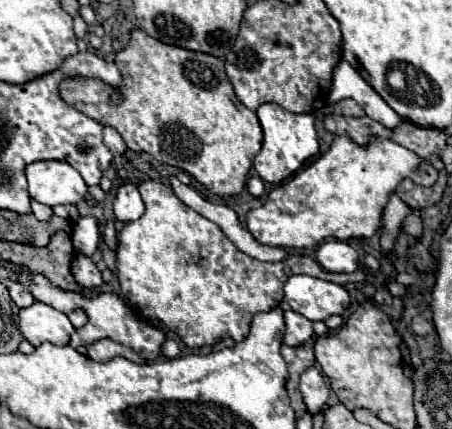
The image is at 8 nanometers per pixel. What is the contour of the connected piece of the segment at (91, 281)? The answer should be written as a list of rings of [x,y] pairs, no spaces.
[[[76,254],[74,264],[72,264],[72,274],[74,274],[76,282],[78,282],[82,288],[94,290],[94,288],[100,288],[100,286],[104,284],[100,270],[98,270],[96,264],[94,264],[88,256],[84,256],[84,254]]]

